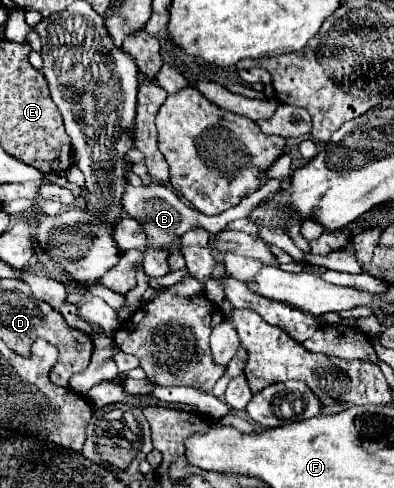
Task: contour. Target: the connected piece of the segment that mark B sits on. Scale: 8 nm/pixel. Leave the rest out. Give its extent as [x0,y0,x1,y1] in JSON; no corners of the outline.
[121,179,281,279]

